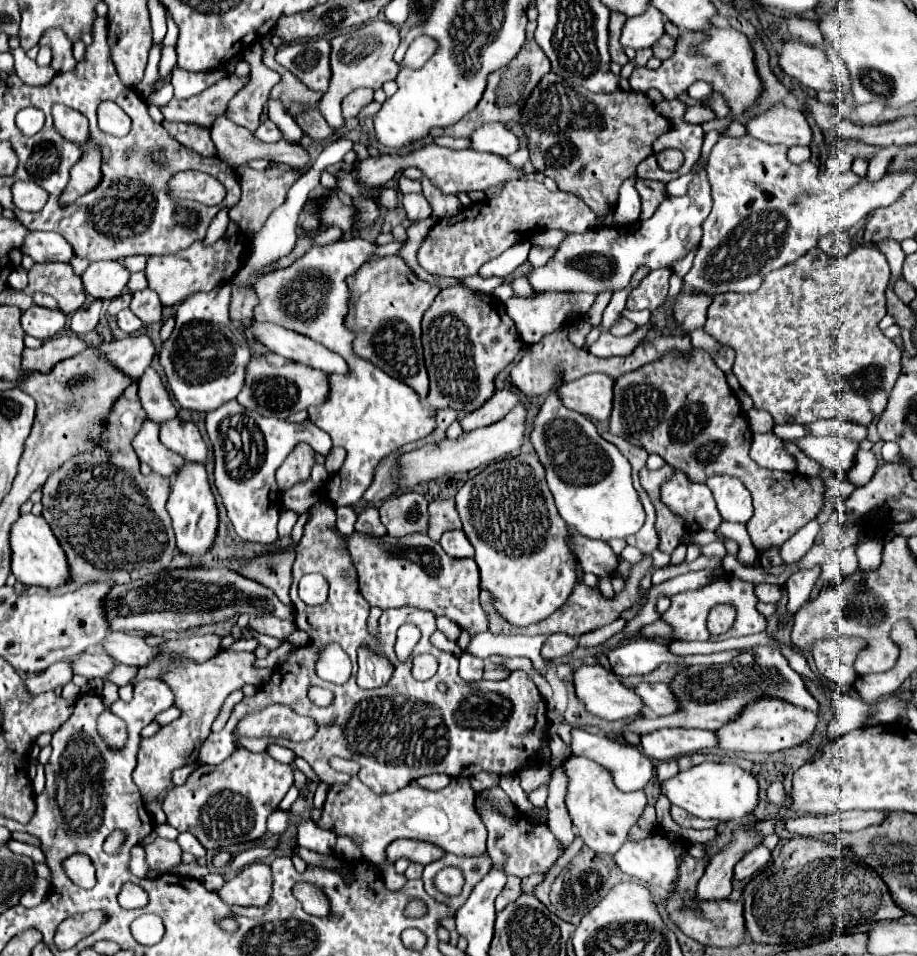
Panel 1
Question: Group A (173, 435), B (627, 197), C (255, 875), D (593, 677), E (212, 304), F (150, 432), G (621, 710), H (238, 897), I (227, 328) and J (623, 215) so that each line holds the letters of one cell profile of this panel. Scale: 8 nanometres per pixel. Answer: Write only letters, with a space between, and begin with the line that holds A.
A
B J
C H
D G
E I
F

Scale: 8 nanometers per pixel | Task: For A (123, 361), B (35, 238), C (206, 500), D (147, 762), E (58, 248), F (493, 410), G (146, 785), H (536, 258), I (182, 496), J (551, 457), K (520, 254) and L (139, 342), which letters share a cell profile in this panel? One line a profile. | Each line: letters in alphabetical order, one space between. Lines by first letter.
A L
B E
C I
D G
F
H
J
K

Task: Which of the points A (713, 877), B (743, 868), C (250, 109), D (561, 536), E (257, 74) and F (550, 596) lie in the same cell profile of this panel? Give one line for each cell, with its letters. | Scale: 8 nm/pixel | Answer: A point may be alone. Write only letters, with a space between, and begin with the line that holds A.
A
B
C E
D F

